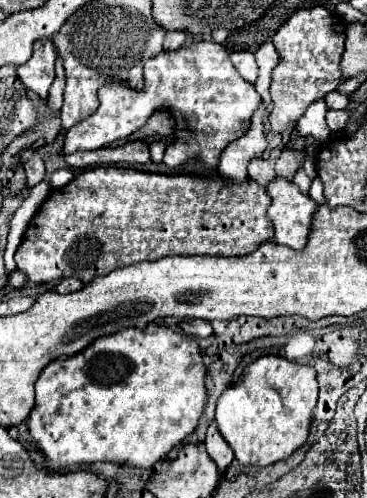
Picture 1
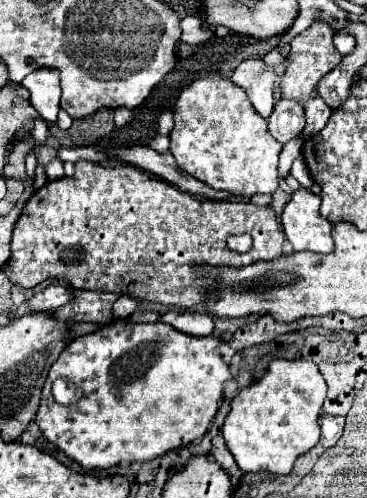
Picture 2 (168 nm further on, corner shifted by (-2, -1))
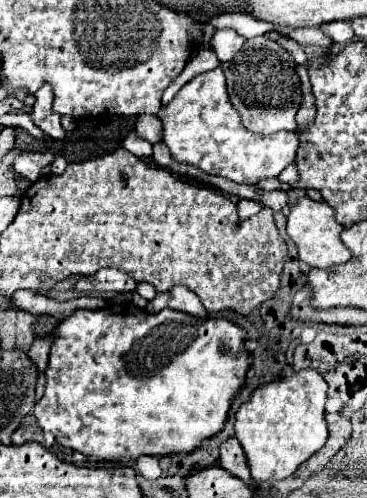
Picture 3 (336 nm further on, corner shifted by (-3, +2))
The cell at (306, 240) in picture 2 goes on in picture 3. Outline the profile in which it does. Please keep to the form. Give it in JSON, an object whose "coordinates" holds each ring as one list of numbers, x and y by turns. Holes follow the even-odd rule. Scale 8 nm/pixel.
{"coordinates":[[299,198,287,216,287,234,297,244,299,260,311,268,327,268,333,264,345,264,351,260,351,250,341,242,341,232,345,230,343,224,335,220,335,212,325,202,313,202,311,198]]}

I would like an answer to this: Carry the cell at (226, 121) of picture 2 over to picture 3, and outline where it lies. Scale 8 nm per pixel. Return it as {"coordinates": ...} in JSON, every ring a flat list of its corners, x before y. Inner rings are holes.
{"coordinates":[[221,68,189,80,157,116,163,120,163,142,177,162,193,164,205,174,223,176,239,184,257,184,261,178,279,176,293,162,293,154,297,152,297,134,257,138,241,126,237,110,233,110,233,104,229,102]]}

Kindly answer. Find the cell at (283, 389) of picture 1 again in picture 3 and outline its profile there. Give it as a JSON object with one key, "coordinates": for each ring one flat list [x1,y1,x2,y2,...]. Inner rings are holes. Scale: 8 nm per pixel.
{"coordinates":[[301,370,289,378,273,380,261,388,257,388,251,394,251,400,245,402,237,412,235,422,235,438,241,442,251,476,255,482,261,480,283,480,291,476,305,460,309,460,317,450,321,450,327,442,327,422,325,422,325,400,327,400,327,386,321,376,317,376,317,370]]}

